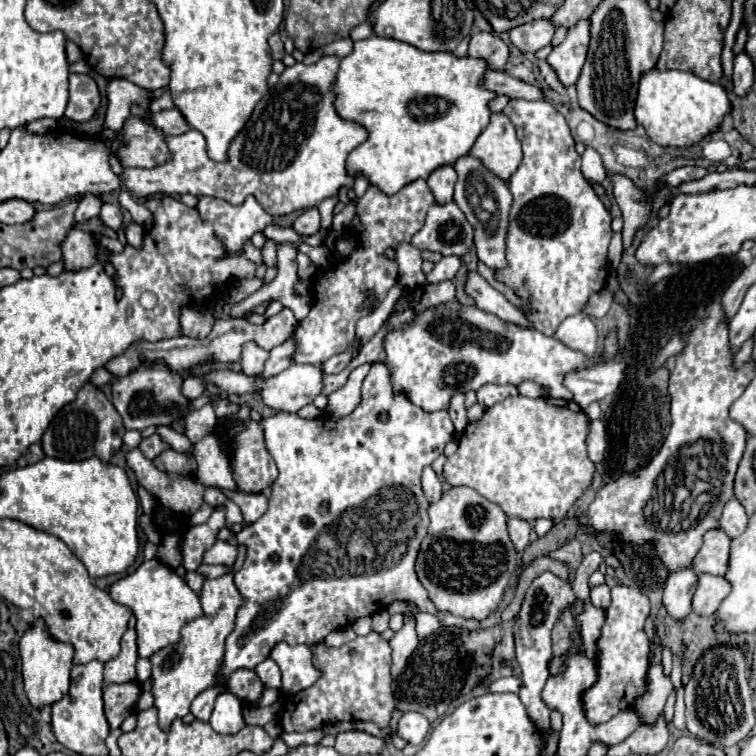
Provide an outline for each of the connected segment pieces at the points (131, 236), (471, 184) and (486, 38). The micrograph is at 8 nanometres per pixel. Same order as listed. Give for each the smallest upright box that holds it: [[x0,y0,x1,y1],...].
[[126,221,144,247],[454,157,512,271],[470,31,510,69]]

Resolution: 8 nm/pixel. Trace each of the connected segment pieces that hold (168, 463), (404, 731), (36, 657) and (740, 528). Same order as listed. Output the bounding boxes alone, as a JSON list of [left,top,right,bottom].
[[154,449,196,473],[398,711,430,745],[20,619,74,707],[720,497,748,539]]

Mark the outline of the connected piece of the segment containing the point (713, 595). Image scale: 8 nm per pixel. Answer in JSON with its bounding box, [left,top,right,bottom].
[692,575,732,615]

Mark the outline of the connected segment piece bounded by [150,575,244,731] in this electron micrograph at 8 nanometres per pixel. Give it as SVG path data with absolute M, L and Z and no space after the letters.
M224 575L218 579L208 579L204 583L200 603L204 615L182 627L182 639L176 645L168 645L150 657L154 705L158 707L158 721L164 731L176 717L184 717L186 713L190 713L190 703L196 695L200 695L200 691L216 685L218 671L224 663L226 637L234 631L236 611L244 605L244 597L234 585L234 577Z

